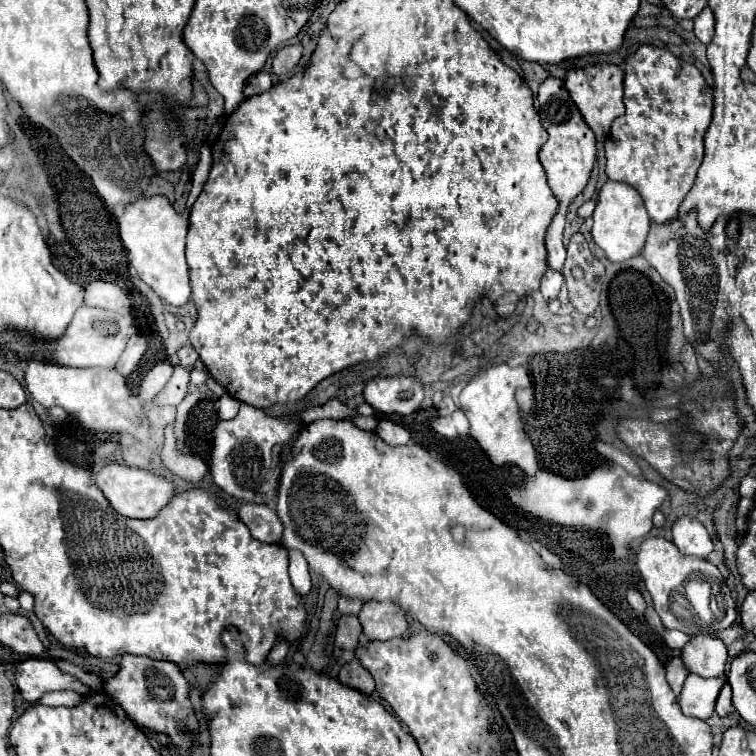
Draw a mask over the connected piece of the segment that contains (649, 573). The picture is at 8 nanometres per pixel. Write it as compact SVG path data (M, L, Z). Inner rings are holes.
M649 537L639 545L637 569L645 579L647 591L653 597L653 607L667 629L697 635L713 633L735 623L739 607L719 571L715 567L707 567L705 559L687 559L675 543L663 537Z

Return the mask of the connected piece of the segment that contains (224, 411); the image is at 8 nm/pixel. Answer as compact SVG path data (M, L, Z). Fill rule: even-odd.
M225 393L219 399L219 419L233 419L239 411L239 405L241 405L241 401L237 401L237 399L233 399L231 395Z

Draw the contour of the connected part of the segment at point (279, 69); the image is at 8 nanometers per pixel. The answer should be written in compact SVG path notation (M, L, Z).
M301 43L283 47L283 49L277 51L277 55L273 57L273 73L275 73L275 75L285 75L285 73L289 73L291 69L297 67L297 63L301 61L301 57L303 57L303 45L301 45Z

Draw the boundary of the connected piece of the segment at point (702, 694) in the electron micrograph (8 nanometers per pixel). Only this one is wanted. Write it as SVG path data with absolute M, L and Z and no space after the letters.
M689 673L683 685L683 691L679 695L681 711L689 717L697 719L709 719L715 711L715 701L721 691L721 687L727 683L727 675L719 677L699 677L695 673Z

